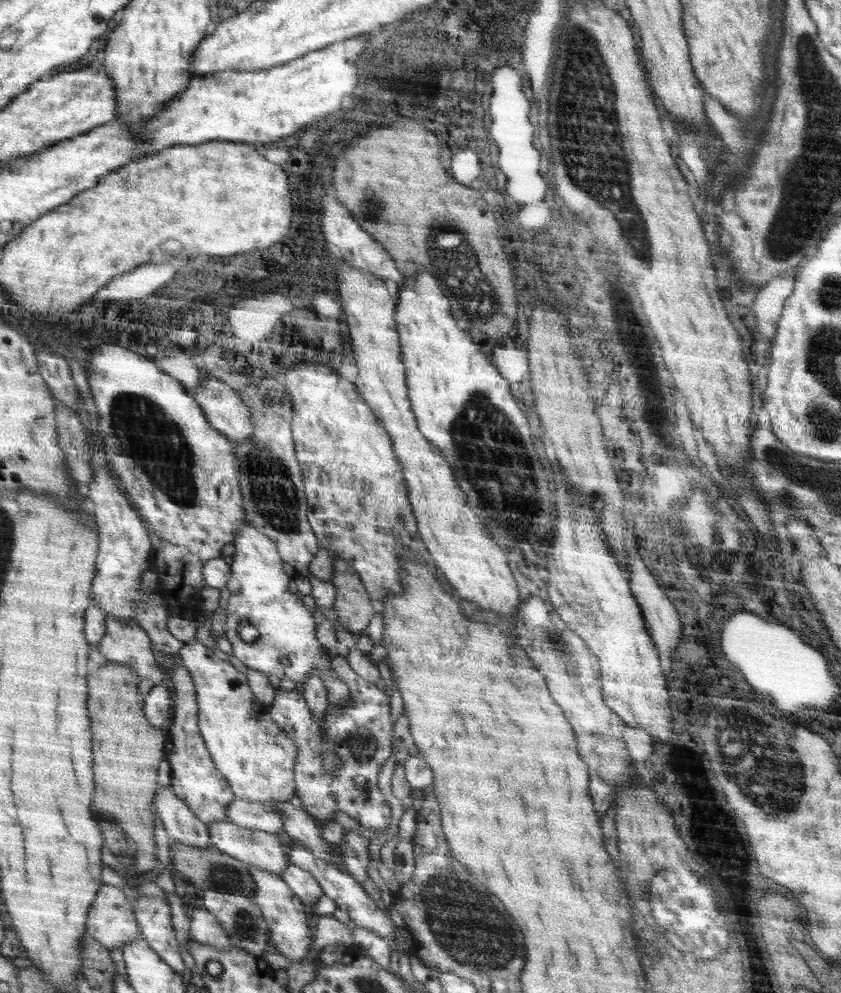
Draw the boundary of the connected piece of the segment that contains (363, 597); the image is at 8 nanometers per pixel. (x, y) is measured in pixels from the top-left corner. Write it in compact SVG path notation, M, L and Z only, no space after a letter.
M334 555L333 575L328 581L337 590L333 609L338 615L338 621L354 635L355 632L362 632L370 618L378 612L374 612L356 570L344 559Z

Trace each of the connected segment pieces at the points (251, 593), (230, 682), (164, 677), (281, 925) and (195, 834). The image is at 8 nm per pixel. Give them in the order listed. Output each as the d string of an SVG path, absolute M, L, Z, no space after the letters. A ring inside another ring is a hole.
M250 523L239 530L234 542L237 550L232 564L233 575L229 582L229 625L227 636L231 641L234 656L241 660L248 669L274 674L280 680L290 679L304 683L312 673L320 673L326 690L327 701L337 709L345 707L350 699L350 687L344 678L335 674L331 666L331 654L322 648L316 638L316 622L312 612L304 608L301 596L288 592L290 576L282 570L279 549L268 535L256 530ZM252 624L258 630L258 637L252 642L245 642L240 636L240 626ZM286 658L289 664L284 666L280 660Z
M199 641L189 643L179 654L198 686L202 707L199 723L208 748L237 796L252 802L290 801L296 794L298 747L267 714L266 706L251 690L247 675Z
M114 615L107 617L108 632L101 640L100 652L106 656L109 661L124 663L136 669L141 676L141 680L150 679L156 685L173 685L171 672L162 667L159 655L153 650L153 640L149 632L142 628L142 625L128 622L126 619L120 620Z
M249 866L249 870L254 887L256 887L252 898L259 910L263 912L263 918L270 928L270 941L273 950L289 958L292 963L300 962L304 956L310 955L314 942L302 900L287 886L281 876L270 874L270 872L254 868L254 866Z
M162 787L155 798L155 813L159 815L167 833L190 847L214 848L209 824L180 798L172 787Z

